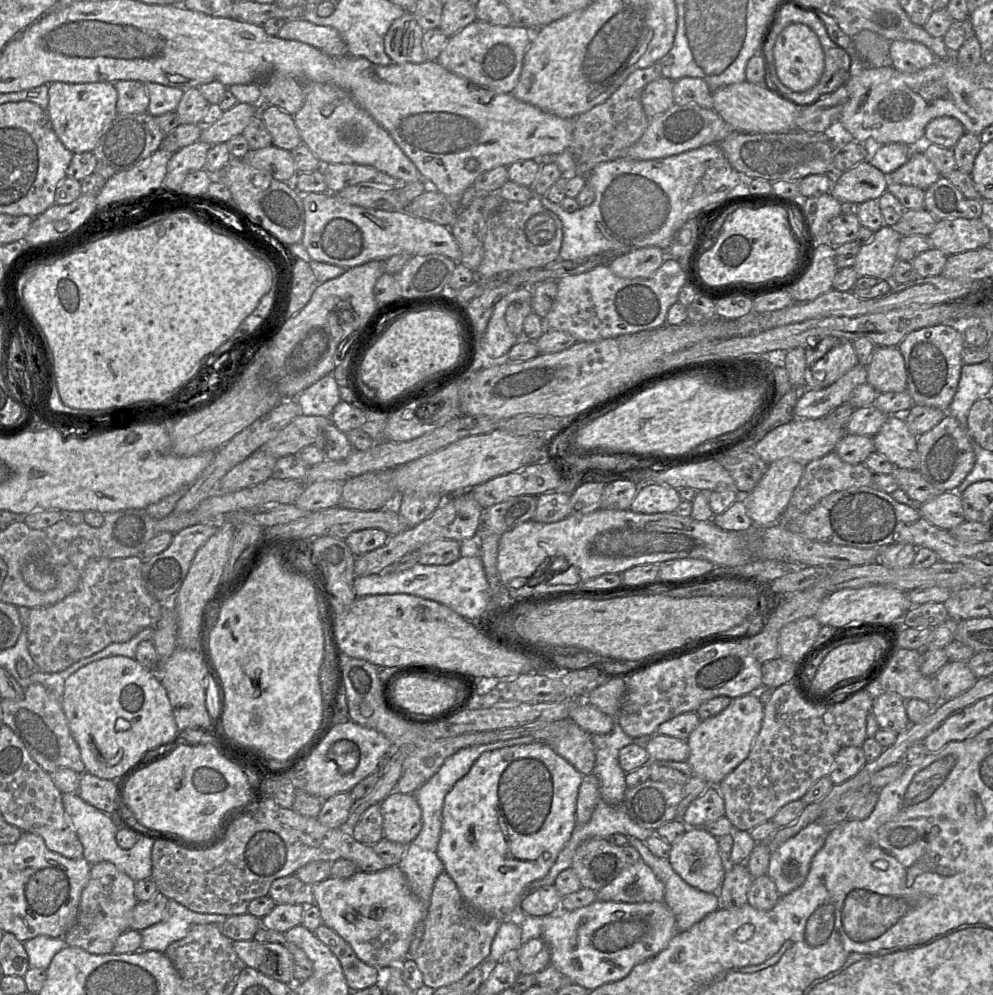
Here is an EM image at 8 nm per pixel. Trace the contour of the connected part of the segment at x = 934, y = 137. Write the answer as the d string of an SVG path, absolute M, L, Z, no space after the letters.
M950 116L931 120L924 129L924 142L952 149L965 133L962 123Z

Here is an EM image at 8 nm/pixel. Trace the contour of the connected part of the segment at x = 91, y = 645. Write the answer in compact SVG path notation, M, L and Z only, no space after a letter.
M141 556L90 559L75 592L51 606L31 609L28 649L39 671L63 671L77 661L103 650L109 644L129 641L144 628L157 623L163 613L164 604L146 590L141 576L143 562Z

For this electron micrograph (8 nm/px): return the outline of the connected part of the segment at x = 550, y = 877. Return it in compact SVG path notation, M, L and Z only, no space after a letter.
M600 799L597 803L590 820L585 824L577 824L570 840L566 843L564 848L559 853L555 863L549 870L548 874L540 880L533 881L530 883L524 890L523 897L528 896L533 893L536 889L542 886L551 886L554 885L554 882L557 876L564 870L571 867L573 855L578 848L578 846L585 840L590 838L603 838L609 839L614 834L623 834L633 836L643 842L645 842L648 838L656 834L656 830L646 829L639 826L635 823L623 802L623 805L609 805L604 800Z

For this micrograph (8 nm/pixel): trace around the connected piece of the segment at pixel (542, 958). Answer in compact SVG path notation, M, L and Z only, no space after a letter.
M542 938L524 942L512 955L520 965L521 975L530 975L544 970L550 965L550 950Z

